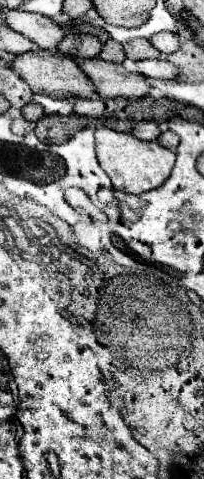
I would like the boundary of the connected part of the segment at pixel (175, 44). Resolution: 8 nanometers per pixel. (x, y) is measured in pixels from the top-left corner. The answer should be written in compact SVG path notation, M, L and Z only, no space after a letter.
M159 32L153 38L149 38L149 42L163 54L171 54L179 48L179 38L173 32Z

